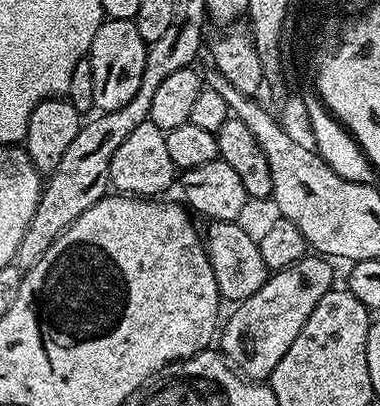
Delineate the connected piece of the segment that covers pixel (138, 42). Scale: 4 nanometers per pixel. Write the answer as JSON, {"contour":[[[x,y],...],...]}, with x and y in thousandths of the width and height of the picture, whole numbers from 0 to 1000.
{"contour":[[[279,44],[250,81],[229,138],[239,190],[250,190],[245,261],[258,276],[300,273],[345,249],[374,197],[387,108],[366,91],[366,71],[347,47]]]}

